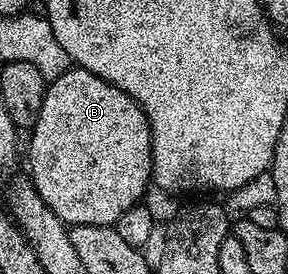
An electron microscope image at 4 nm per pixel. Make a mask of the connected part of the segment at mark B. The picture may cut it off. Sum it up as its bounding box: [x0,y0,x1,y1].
[28,67,154,226]

